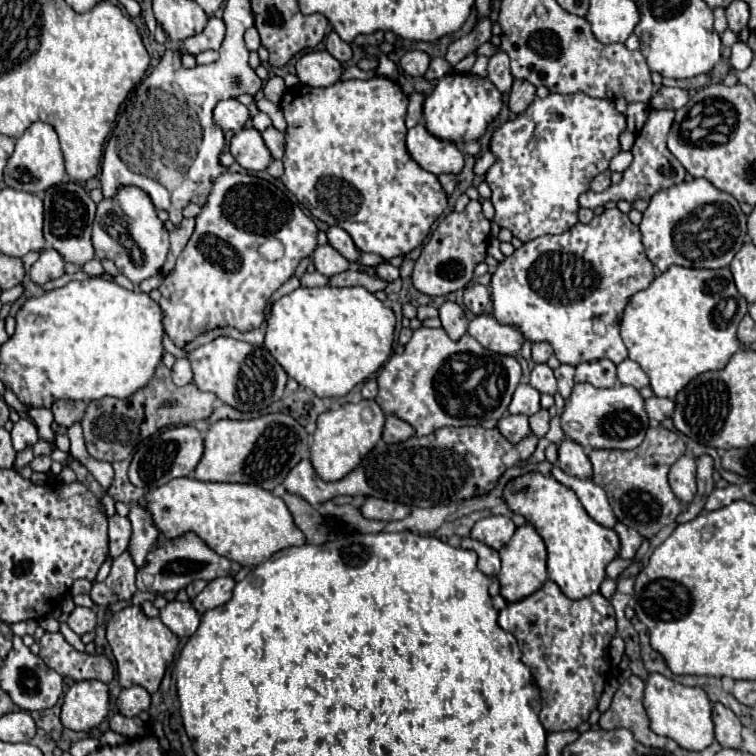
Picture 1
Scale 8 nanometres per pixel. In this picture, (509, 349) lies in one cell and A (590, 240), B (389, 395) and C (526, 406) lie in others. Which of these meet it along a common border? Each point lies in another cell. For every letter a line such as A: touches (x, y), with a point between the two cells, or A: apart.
A: touches (510, 324)
B: touches (487, 348)
C: apart

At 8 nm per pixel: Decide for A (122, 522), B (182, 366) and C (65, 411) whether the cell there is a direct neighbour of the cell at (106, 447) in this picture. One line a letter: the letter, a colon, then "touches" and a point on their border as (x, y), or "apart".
A: apart
B: touches (175, 383)
C: touches (84, 413)

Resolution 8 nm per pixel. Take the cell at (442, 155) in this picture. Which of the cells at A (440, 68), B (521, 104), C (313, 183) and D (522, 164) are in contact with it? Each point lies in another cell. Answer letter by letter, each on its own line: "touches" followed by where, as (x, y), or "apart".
A: apart
B: apart
C: touches (415, 160)
D: apart

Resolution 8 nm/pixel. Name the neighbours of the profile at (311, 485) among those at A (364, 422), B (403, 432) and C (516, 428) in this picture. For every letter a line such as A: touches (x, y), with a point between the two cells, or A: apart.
A: touches (342, 477)
B: touches (396, 443)
C: touches (502, 436)

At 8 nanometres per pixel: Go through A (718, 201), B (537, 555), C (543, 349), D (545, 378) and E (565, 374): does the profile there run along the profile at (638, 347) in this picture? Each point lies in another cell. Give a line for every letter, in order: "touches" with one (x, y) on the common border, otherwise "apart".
A: touches (690, 267)
B: apart
C: apart
D: apart
E: apart

